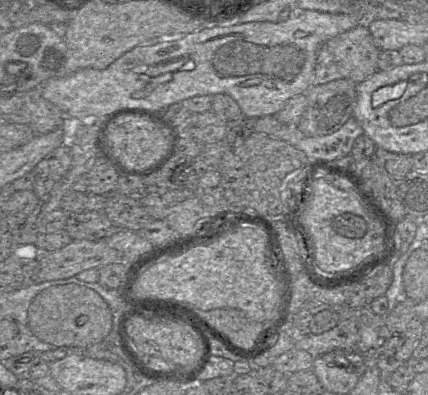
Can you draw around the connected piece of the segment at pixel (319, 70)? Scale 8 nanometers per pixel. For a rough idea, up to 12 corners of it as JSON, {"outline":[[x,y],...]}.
{"outline":[[367,24],[319,49],[314,86],[357,84],[378,70],[380,51]]}

